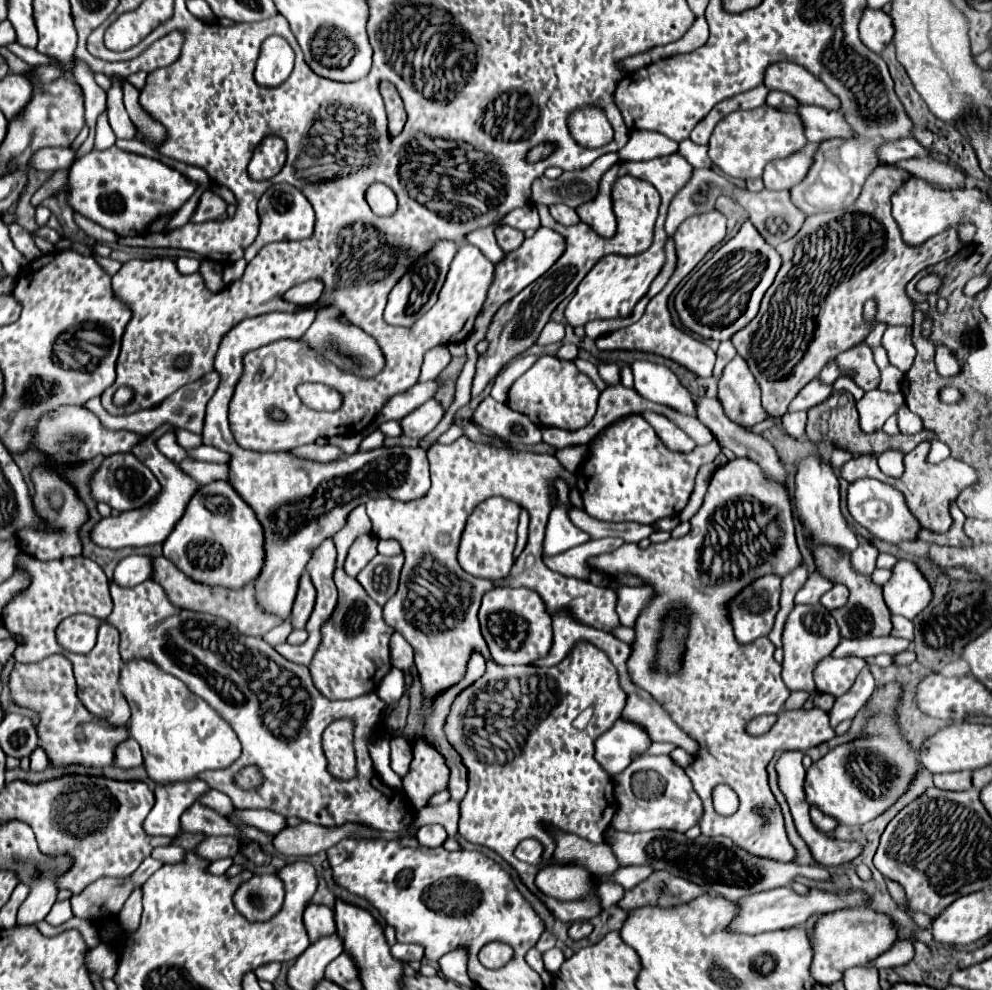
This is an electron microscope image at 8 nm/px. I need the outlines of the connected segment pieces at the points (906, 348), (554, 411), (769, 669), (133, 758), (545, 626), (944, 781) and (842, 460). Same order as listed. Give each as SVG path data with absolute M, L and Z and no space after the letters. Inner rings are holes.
M887 327L883 333L883 347L889 355L891 365L907 373L915 359L915 347L911 343L911 329L909 327Z
M541 355L535 365L523 373L509 389L507 405L527 415L535 425L549 425L561 429L581 429L591 423L597 411L599 389L583 375L573 361L563 361L553 355Z
M733 459L715 471L705 501L691 517L691 531L685 537L671 537L665 543L649 545L649 549L623 543L611 553L589 559L589 567L595 571L613 577L635 575L653 587L655 595L633 627L635 643L631 645L633 653L627 667L631 681L649 691L653 699L669 711L671 719L699 743L695 761L687 765L685 773L703 801L703 815L699 819L701 833L707 837L725 835L733 839L737 847L751 851L751 855L779 859L781 863L793 863L795 849L787 839L779 803L769 789L767 765L775 751L807 751L829 741L835 731L823 709L785 709L791 691L781 679L781 663L773 657L775 645L767 637L747 645L739 643L733 635L727 607L729 601L755 579L763 575L785 577L801 565L791 509L791 497L785 485L767 479L765 471L757 463L751 463L751 459ZM761 511L773 511L771 517L777 521L765 519ZM751 545L755 545L755 555ZM676 609L687 609L693 617L689 621L691 633L687 637L683 673L669 675L657 672L654 661L662 620L670 614L676 621ZM759 715L777 715L777 723L767 733L753 737L747 733L747 723ZM719 783L735 789L741 801L737 813L729 817L717 815L711 805L711 791Z
M131 737L121 741L115 747L113 765L119 767L119 769L133 769L133 767L141 767L143 765L143 755L139 751L139 745L135 745L135 741Z
M493 587L487 591L479 609L479 623L489 651L499 665L527 665L547 655L551 647L551 615L547 615L543 599L527 587Z
M957 771L957 773L943 773L943 775L933 775L935 787L939 789L949 789L949 791L965 791L971 789L971 771Z
M833 447L833 453L831 453L831 465L833 465L833 469L839 471L851 457L853 457L853 455L851 455L849 451L843 451L843 449Z

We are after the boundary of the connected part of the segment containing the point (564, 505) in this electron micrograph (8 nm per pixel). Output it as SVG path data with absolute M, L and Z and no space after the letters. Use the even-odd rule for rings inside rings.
M558 478L555 482L558 494L557 507L553 508L549 515L547 531L545 531L545 543L543 543L543 555L553 557L557 553L563 553L579 543L589 541L589 535L575 527L571 523L568 511L571 504L569 503L569 488L565 481Z

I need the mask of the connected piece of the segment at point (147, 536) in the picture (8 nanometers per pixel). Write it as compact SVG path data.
M163 425L155 430L155 433L145 435L133 449L131 453L145 463L155 477L159 479L159 483L163 485L163 493L153 499L151 503L143 505L141 509L133 509L133 511L125 511L119 513L117 517L107 517L101 519L99 523L95 523L95 527L91 529L91 541L99 547L109 547L109 549L121 549L121 547L145 547L145 545L155 545L155 543L163 543L167 539L167 535L171 533L171 529L175 527L175 523L181 519L189 499L193 497L193 493L199 489L199 485L185 475L175 463L171 463L159 449L157 445L153 445L153 435L163 435L171 430L171 425Z

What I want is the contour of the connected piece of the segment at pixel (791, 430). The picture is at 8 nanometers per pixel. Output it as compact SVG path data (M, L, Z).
M805 411L783 415L783 429L791 437L803 437L805 435L805 423L807 423L807 413Z

